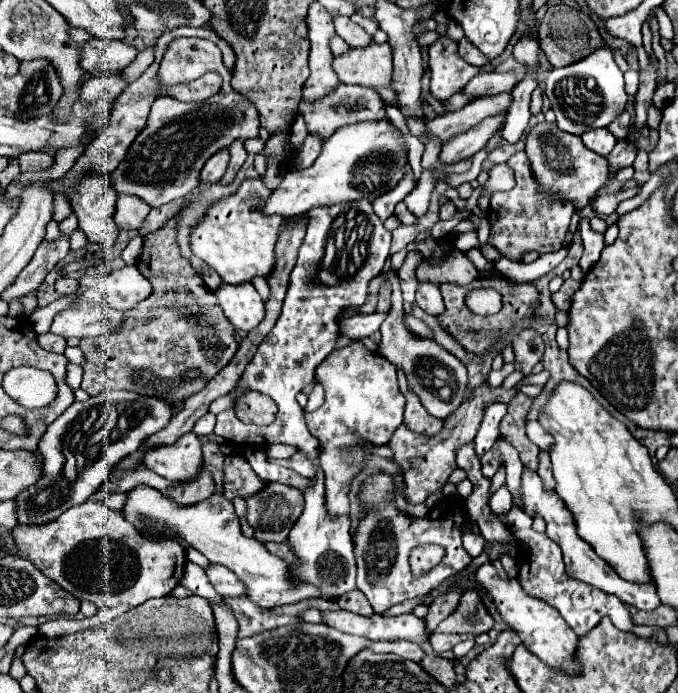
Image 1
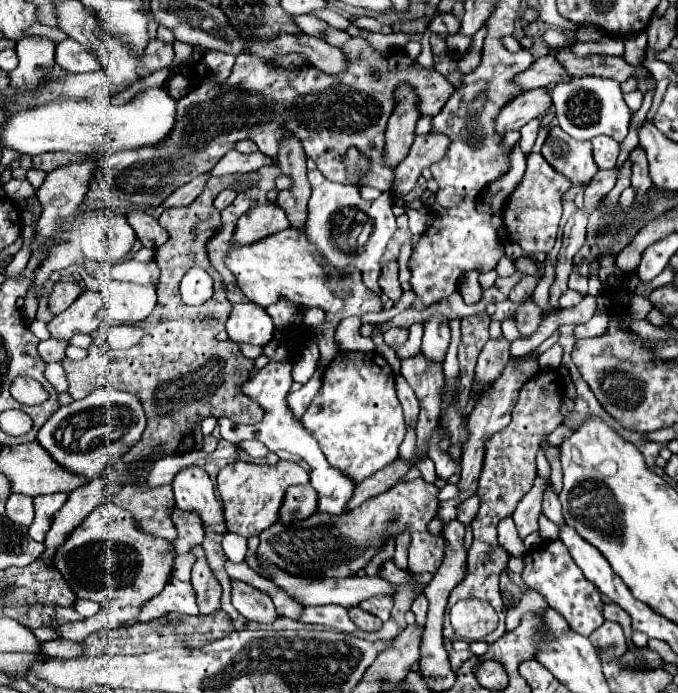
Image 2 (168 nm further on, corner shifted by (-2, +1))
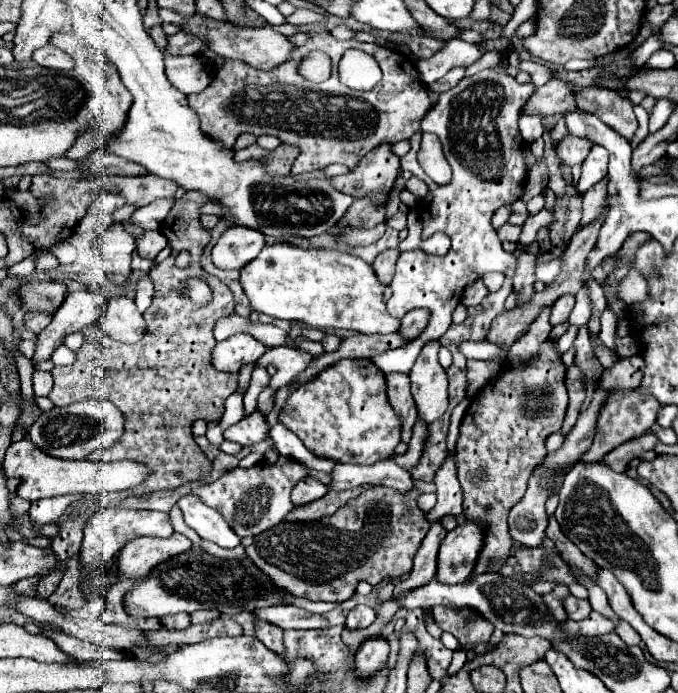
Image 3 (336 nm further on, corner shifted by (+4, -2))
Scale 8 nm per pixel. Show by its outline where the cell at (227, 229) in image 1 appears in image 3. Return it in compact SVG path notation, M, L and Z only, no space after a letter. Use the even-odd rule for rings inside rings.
M275 242L271 244L271 250L263 250L255 262L249 262L241 268L239 282L251 302L251 308L273 318L291 320L291 312L295 312L295 320L303 320L313 328L341 328L361 334L391 334L399 328L399 320L391 318L385 310L383 286L379 284L371 264L341 250L301 248L289 242Z

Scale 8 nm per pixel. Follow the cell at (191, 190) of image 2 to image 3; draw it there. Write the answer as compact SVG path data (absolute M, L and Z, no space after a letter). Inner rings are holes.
M161 198L159 202L137 208L129 218L129 222L141 226L143 230L157 230L173 206L175 206L175 198Z

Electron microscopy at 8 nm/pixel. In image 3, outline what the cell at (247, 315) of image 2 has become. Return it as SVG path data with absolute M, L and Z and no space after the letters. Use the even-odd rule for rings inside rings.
M239 332L219 342L213 350L213 364L217 370L237 372L245 362L255 362L263 352L265 344L247 332Z

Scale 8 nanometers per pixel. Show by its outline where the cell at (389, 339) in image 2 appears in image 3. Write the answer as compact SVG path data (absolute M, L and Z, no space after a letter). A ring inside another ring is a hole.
M411 310L399 326L399 332L403 334L403 338L415 338L427 324L429 318L429 310Z

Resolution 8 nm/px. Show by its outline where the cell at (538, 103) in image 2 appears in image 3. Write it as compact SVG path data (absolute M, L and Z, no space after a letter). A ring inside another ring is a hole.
M551 78L547 84L539 86L523 104L521 116L555 116L575 108L575 100L567 84L559 78Z

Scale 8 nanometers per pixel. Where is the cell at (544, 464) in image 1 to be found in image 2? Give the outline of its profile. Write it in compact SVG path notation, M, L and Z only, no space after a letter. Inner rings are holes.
M549 489L545 493L545 503L543 503L543 515L553 521L555 525L563 525L563 515L561 515L561 503L559 503L559 497L553 493L553 489Z

